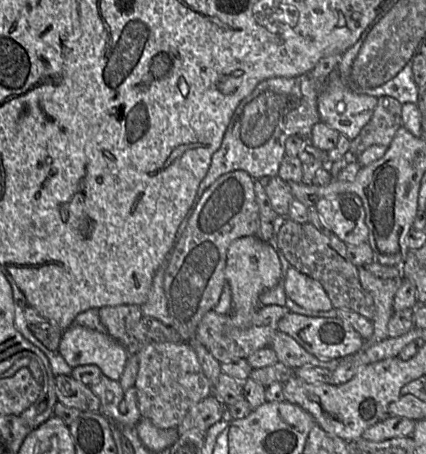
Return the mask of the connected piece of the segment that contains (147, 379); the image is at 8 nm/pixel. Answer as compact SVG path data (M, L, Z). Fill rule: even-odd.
M151 343L136 353L139 370L135 381L138 408L141 417L149 419L160 429L177 428L186 413L197 403L213 394L213 384L205 376L193 348L185 343Z

